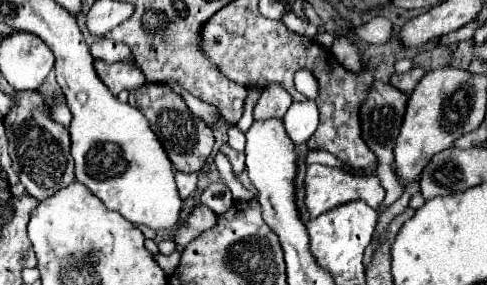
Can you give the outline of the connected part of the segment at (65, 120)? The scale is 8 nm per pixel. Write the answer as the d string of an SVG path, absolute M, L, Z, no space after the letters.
M61 101L49 103L49 115L51 115L53 121L57 121L57 123L61 123L61 125L65 125L65 127L69 127L71 117L73 117L71 111L69 111L69 107L67 107L65 103L61 103Z

